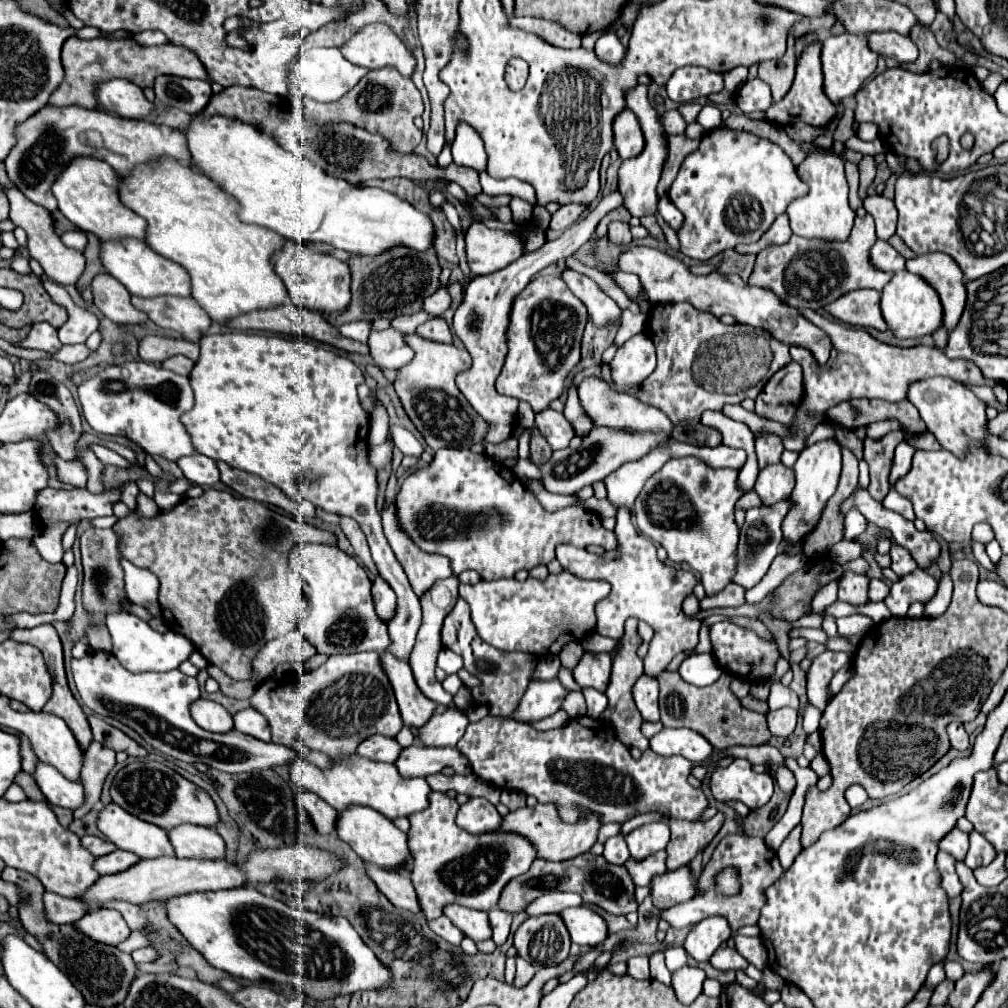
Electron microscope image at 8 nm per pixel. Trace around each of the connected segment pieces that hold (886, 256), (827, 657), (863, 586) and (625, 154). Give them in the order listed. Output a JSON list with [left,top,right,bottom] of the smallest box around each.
[[871,240,905,272],[807,652,849,712],[839,570,869,604],[613,110,643,160]]

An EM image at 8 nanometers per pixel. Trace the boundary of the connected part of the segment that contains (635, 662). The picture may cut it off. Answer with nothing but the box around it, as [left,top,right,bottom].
[601,618,649,750]

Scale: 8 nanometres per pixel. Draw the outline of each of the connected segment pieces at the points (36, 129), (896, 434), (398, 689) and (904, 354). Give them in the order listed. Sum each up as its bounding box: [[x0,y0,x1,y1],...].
[[5,106,191,214],[865,430,905,502],[381,652,437,728],[783,308,995,452]]

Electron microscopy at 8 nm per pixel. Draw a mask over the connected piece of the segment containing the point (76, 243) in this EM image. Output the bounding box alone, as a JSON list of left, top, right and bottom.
[61,230,87,252]

